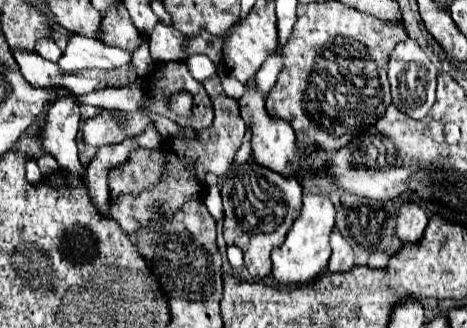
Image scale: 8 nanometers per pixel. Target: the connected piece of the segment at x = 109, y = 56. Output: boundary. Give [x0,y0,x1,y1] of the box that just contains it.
[58,35,132,73]

